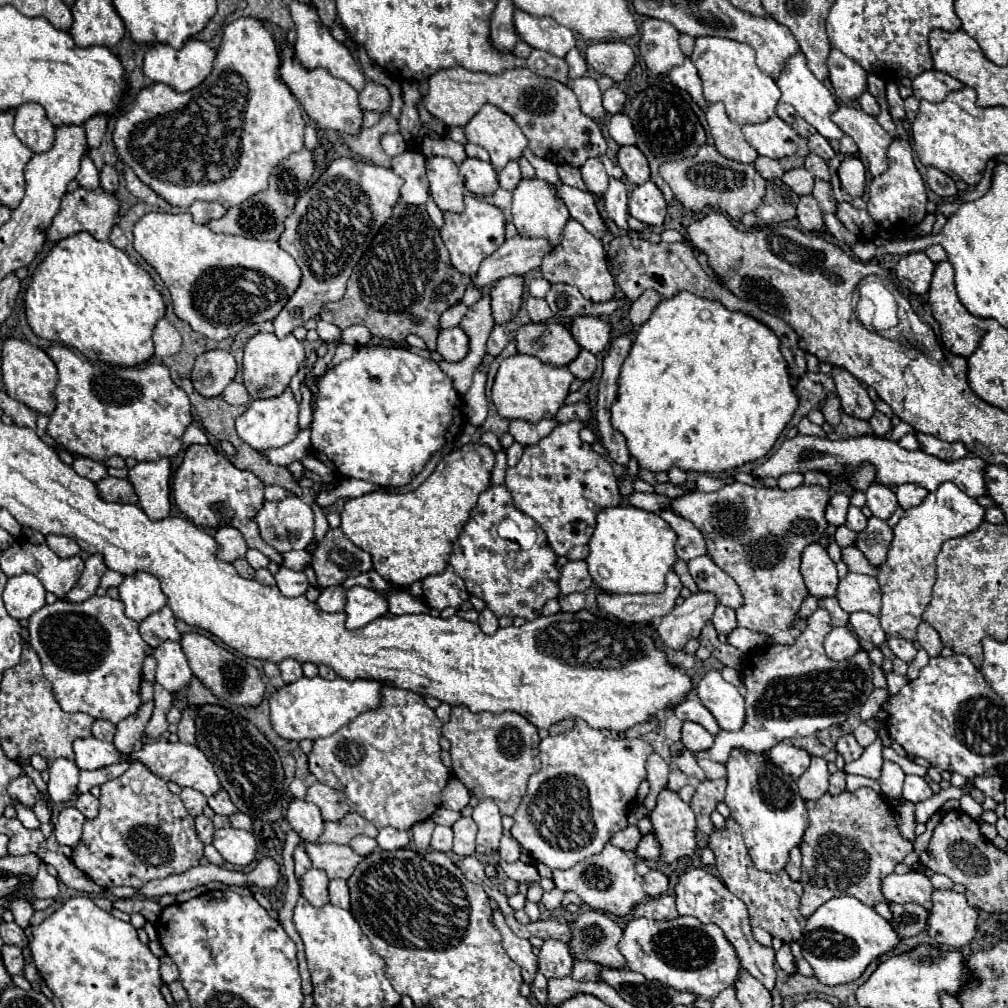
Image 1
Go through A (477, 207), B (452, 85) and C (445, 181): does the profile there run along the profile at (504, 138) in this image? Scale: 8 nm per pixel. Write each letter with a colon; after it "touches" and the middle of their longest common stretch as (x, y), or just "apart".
A: apart
B: touches (503, 112)
C: apart

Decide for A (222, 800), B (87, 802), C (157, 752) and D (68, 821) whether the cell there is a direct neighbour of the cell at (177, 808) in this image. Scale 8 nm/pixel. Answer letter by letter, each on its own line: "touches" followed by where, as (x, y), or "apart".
A: apart
B: touches (98, 810)
C: touches (149, 769)
D: touches (81, 835)

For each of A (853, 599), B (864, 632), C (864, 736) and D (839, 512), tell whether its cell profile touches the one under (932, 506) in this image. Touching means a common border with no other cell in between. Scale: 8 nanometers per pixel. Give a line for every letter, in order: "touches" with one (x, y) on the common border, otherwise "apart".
A: touches (880, 594)
B: touches (881, 626)
C: apart
D: apart

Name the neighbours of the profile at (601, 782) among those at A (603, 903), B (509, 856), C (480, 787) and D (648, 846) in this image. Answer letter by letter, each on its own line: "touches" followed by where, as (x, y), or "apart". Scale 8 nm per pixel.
A: touches (582, 860)
B: touches (517, 841)
C: touches (529, 777)
D: apart

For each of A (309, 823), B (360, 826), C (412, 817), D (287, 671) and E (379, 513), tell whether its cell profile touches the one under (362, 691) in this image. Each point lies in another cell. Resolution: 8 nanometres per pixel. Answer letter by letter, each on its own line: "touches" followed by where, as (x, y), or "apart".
A: apart
B: apart
C: touches (355, 717)
D: touches (294, 680)
E: apart

